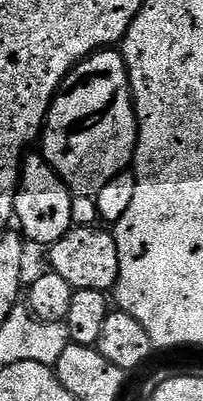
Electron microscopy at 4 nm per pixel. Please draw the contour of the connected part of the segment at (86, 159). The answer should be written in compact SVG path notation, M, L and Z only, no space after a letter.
M104 50L94 52L92 56L88 56L80 64L72 68L66 78L63 79L63 87L55 94L55 99L51 101L51 109L47 111L47 123L43 125L43 134L41 137L41 155L50 162L53 170L57 175L67 183L67 189L76 196L93 196L95 197L112 178L117 178L117 174L128 171L132 167L135 159L135 147L137 146L137 138L139 137L139 123L135 117L135 103L131 97L131 83L129 82L129 74L127 67L123 61L122 51L119 50Z

